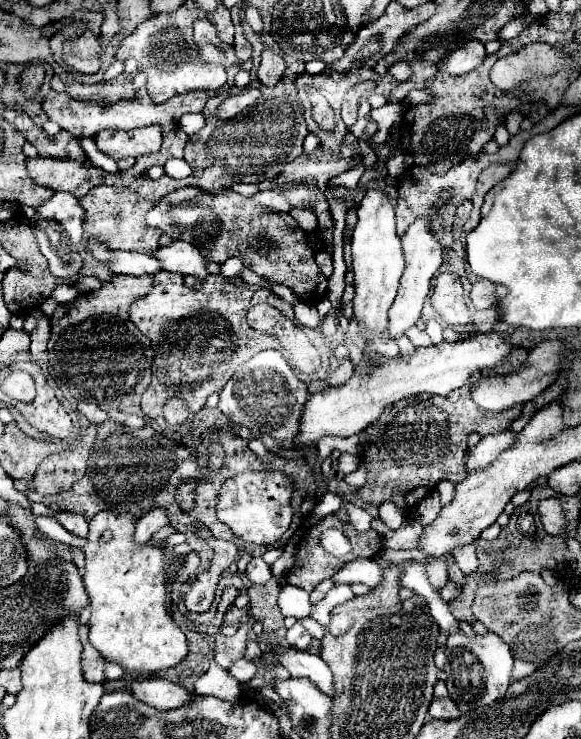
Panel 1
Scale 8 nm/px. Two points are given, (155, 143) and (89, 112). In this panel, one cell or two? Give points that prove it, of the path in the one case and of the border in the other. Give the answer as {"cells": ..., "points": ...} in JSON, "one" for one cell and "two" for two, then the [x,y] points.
{"cells":"two","points":[[93,138],[99,131],[105,129],[130,131],[131,129],[145,128],[148,126],[162,127]]}

